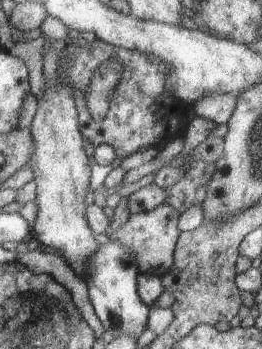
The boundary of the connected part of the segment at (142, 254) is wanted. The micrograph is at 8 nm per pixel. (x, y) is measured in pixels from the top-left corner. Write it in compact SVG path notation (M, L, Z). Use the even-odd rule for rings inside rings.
M160 204L144 213L131 215L121 229L110 232L110 239L113 242L122 243L136 254L140 273L163 277L172 269L174 247L181 234L178 226L179 214L171 205Z

